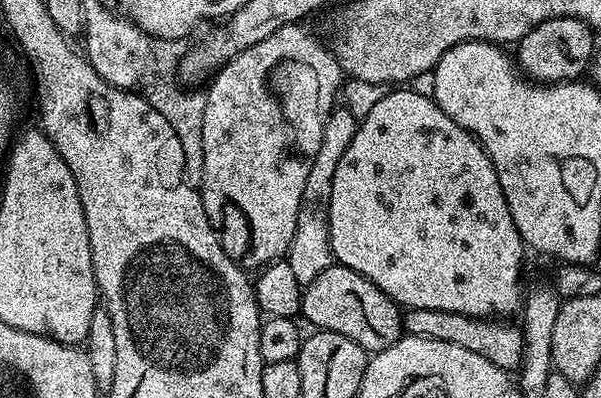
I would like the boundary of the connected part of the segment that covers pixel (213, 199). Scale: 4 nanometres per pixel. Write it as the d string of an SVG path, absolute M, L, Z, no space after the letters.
M293 24L284 26L278 32L274 32L274 36L238 52L220 67L207 83L208 92L203 95L205 111L198 115L198 152L204 161L199 189L202 191L204 207L213 224L219 223L220 209L223 208L224 202L229 202L240 209L241 216L248 221L248 251L244 254L243 265L252 272L281 261L287 255L294 240L300 203L304 201L304 189L308 179L309 163L294 153L290 145L290 131L280 111L280 103L268 94L271 72L280 62L301 62L312 66L320 77L325 91L332 92L340 86L342 71L336 55L325 43L323 46L304 24Z

